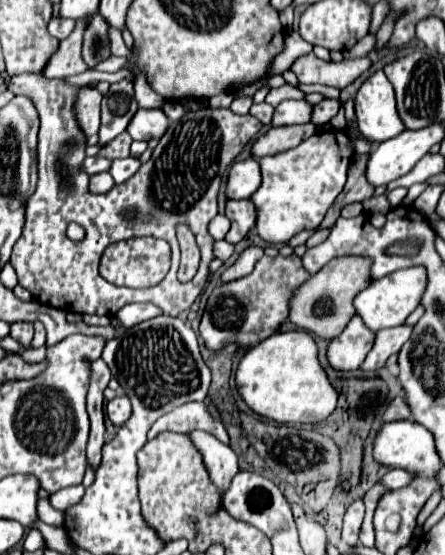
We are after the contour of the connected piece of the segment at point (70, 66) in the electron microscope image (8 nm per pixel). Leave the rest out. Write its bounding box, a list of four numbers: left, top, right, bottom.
[43,16,91,78]

